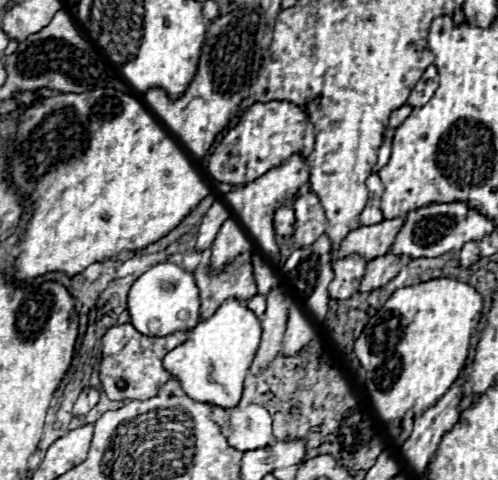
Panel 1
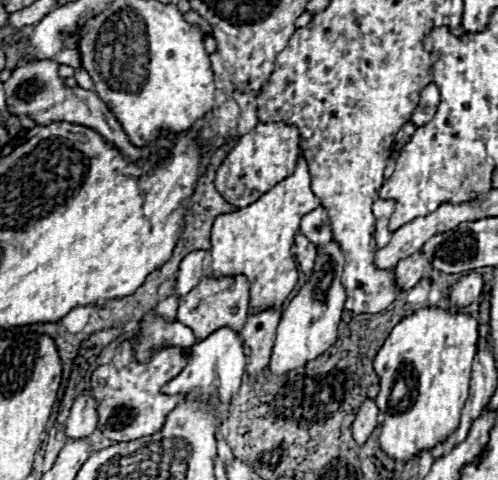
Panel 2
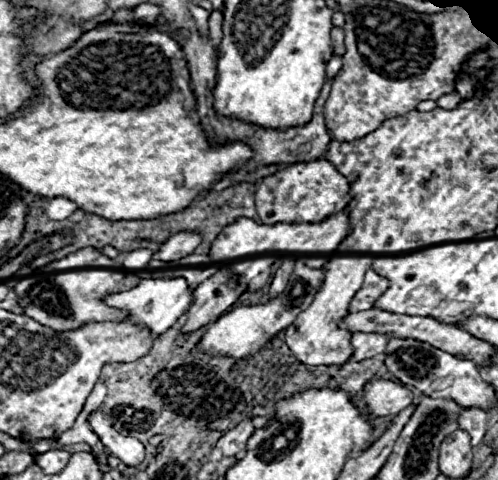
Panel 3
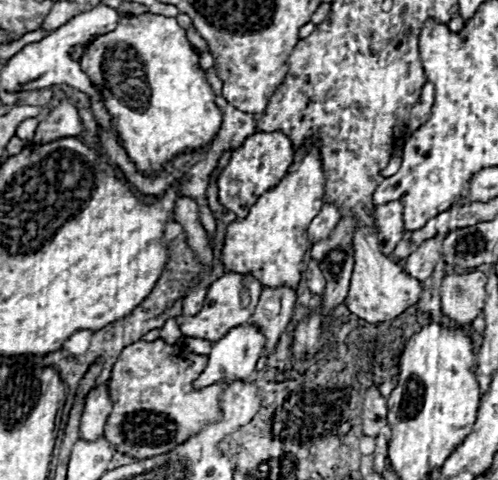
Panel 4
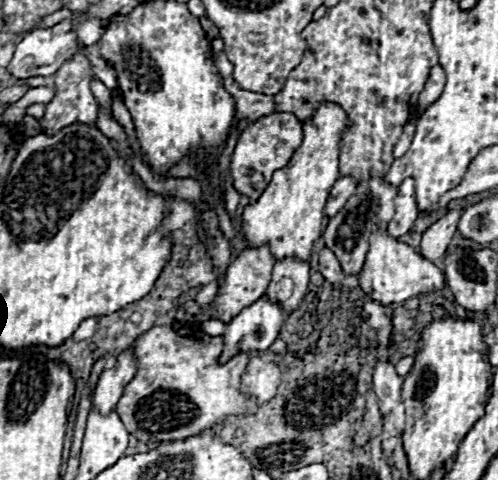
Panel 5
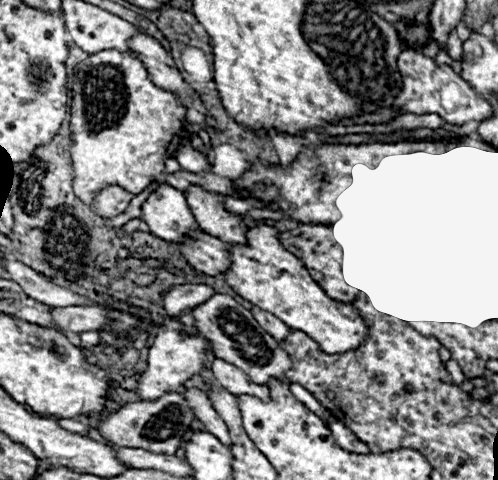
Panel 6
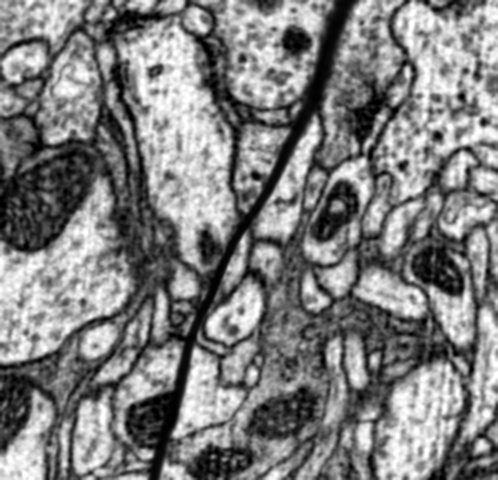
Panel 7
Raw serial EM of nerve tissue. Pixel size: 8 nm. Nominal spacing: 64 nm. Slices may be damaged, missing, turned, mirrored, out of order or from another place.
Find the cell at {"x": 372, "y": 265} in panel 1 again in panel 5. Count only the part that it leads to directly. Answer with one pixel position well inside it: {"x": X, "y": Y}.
{"x": 435, "y": 241}

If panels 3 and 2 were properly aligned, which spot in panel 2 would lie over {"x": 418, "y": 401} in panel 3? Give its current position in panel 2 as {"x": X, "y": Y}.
{"x": 488, "y": 274}

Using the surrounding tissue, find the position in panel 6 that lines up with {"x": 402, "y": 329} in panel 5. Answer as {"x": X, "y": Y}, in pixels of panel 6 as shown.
{"x": 119, "y": 345}

